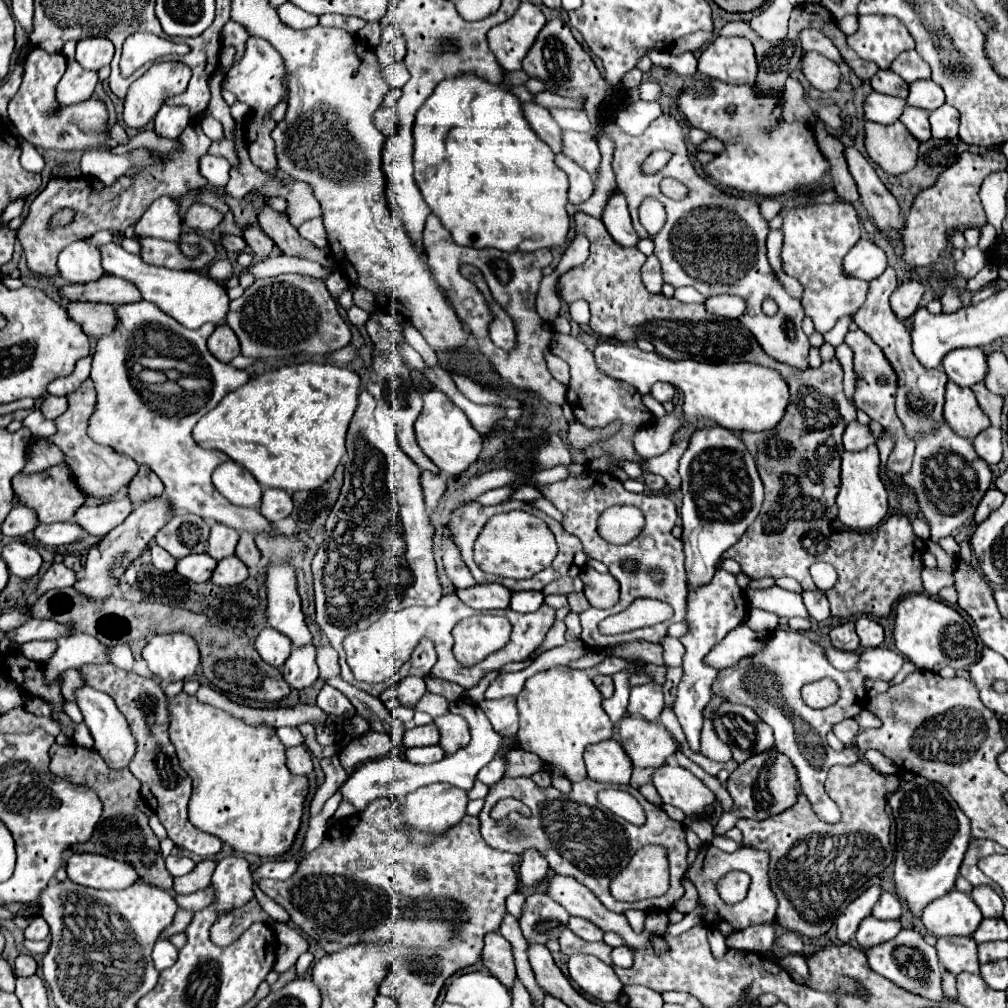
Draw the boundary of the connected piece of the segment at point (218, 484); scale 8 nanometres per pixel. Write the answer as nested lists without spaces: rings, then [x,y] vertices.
[[[232,460],[220,464],[220,468],[214,470],[212,484],[234,506],[258,508],[260,504],[262,488],[254,484],[248,472],[244,472],[238,464],[232,464]]]

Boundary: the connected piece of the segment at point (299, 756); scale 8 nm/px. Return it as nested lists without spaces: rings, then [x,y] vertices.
[[[292,746],[286,748],[286,766],[292,774],[310,774],[312,772],[312,760],[306,746]]]

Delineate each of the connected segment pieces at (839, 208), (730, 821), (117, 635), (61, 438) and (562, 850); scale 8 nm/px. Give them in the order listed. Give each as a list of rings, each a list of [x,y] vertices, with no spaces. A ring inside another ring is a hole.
[[[848,202],[792,208],[784,210],[782,230],[782,270],[804,284],[804,312],[812,318],[814,328],[820,334],[826,334],[842,316],[854,314],[868,296],[868,282],[848,276],[842,266],[848,250],[860,240],[858,214]]]
[[[770,748],[766,752],[750,756],[746,762],[742,762],[730,774],[730,778],[726,782],[726,788],[728,788],[728,792],[732,794],[732,798],[736,802],[736,810],[732,810],[728,814],[722,814],[717,824],[713,827],[715,835],[724,835],[728,830],[732,830],[736,820],[742,818],[742,816],[752,818],[752,820],[766,820],[770,816],[782,814],[790,806],[794,806],[798,796],[800,796],[798,772],[796,772],[794,764],[788,760],[788,756],[784,756],[776,748]],[[754,784],[756,784],[756,806],[754,806]]]
[[[70,586],[60,590],[48,590],[32,606],[28,606],[28,614],[32,618],[54,620],[76,632],[96,636],[102,644],[110,644],[110,646],[130,644],[134,640],[146,638],[150,632],[152,634],[184,632],[192,636],[198,644],[204,678],[220,692],[228,696],[236,696],[238,700],[248,698],[262,704],[280,702],[290,694],[290,686],[286,684],[284,676],[274,666],[266,664],[260,658],[260,654],[250,644],[250,640],[246,646],[246,636],[238,636],[230,628],[224,628],[224,624],[212,624],[212,620],[208,620],[206,616],[188,612],[184,608],[170,608],[164,604],[150,604],[150,602],[130,602],[112,596],[106,600],[92,600],[80,594],[74,586]]]
[[[86,380],[76,392],[68,394],[68,410],[54,420],[56,434],[50,436],[48,440],[50,444],[58,446],[60,452],[64,454],[64,462],[70,470],[70,480],[80,488],[80,492],[88,498],[104,500],[104,498],[118,494],[130,484],[130,480],[138,472],[138,464],[132,462],[132,458],[128,456],[118,456],[116,452],[112,452],[112,448],[104,448],[88,440],[86,422],[88,422],[88,416],[92,414],[94,402],[96,402],[96,392],[92,386],[92,380]]]
[[[502,778],[496,784],[490,786],[488,796],[484,798],[484,808],[480,812],[480,830],[482,830],[482,838],[496,850],[504,850],[504,852],[512,852],[512,854],[522,854],[524,848],[534,848],[538,850],[550,864],[550,868],[556,874],[564,874],[564,876],[572,876],[576,878],[580,884],[584,884],[590,892],[596,894],[596,898],[612,912],[624,912],[628,908],[636,908],[636,910],[648,910],[648,908],[660,908],[666,910],[668,904],[674,904],[676,900],[680,900],[680,896],[684,894],[684,888],[680,886],[682,876],[686,874],[688,866],[686,866],[686,854],[688,854],[688,846],[686,846],[686,830],[680,822],[674,822],[672,818],[666,816],[666,812],[656,806],[650,804],[636,788],[632,786],[618,786],[620,790],[630,792],[634,798],[640,798],[640,804],[646,812],[646,824],[636,826],[636,824],[628,824],[626,820],[614,816],[608,808],[604,808],[598,802],[598,792],[604,788],[608,788],[602,782],[590,780],[586,778],[584,782],[576,782],[572,784],[572,790],[568,792],[568,802],[566,802],[566,794],[562,794],[556,788],[540,788],[538,784],[534,784],[530,778]],[[506,796],[514,796],[518,800],[522,800],[532,814],[528,818],[520,820],[520,826],[524,828],[526,836],[514,836],[514,838],[506,838],[506,822],[508,820],[492,820],[490,818],[490,810],[492,806]],[[650,844],[658,844],[662,848],[666,848],[668,852],[668,870],[670,870],[670,888],[668,894],[654,898],[648,904],[626,904],[616,900],[610,890],[608,884],[610,880],[622,872],[622,868],[626,868],[626,864],[630,862],[630,858],[634,856],[636,850],[650,846]]]

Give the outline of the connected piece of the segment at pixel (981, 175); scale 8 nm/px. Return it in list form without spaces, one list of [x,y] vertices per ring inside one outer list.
[[[986,150],[984,154],[962,152],[960,158],[936,178],[934,186],[922,190],[914,198],[912,208],[904,218],[904,226],[898,230],[898,236],[904,244],[902,258],[914,268],[926,268],[940,254],[944,254],[948,246],[948,232],[952,228],[982,228],[986,224],[986,212],[982,208],[978,192],[984,178],[1000,170],[1006,170],[1006,158],[1000,150]]]

